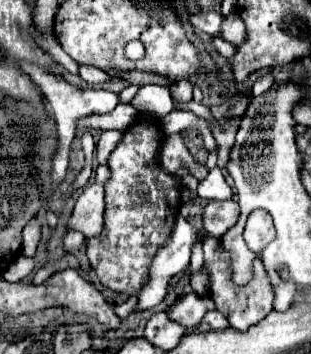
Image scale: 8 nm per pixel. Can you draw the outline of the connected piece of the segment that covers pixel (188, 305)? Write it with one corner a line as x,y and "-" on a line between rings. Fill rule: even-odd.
187,286
183,296
179,298
179,302
167,308
167,316
185,328
197,328
197,324
203,320
205,312
211,308
213,308
211,298
199,298
191,290
191,286

